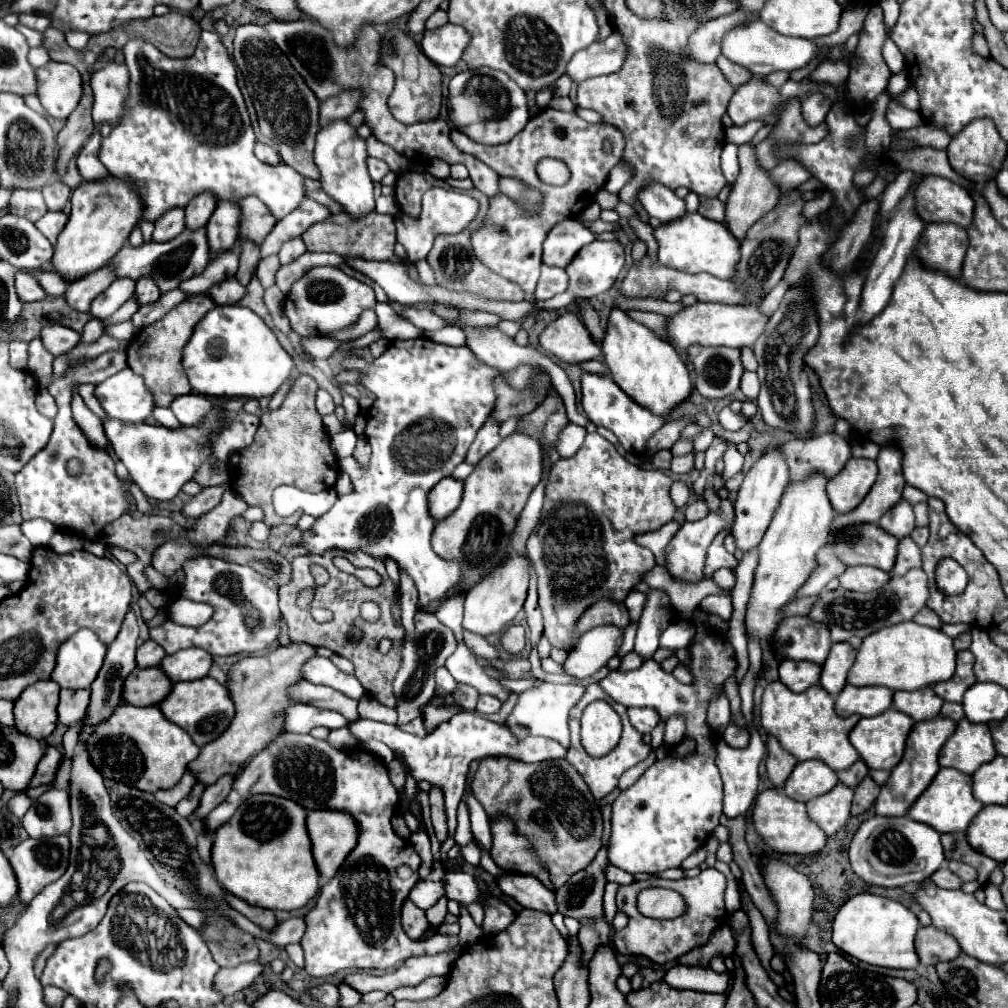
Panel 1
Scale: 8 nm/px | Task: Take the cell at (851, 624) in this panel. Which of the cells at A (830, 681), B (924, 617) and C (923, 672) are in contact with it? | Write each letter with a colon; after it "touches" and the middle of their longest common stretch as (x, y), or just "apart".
A: touches (840, 642)
B: touches (918, 611)
C: touches (887, 626)

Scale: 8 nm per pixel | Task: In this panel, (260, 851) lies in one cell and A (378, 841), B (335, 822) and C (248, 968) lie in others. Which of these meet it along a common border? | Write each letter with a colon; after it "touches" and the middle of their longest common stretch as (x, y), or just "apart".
A: touches (263, 793)
B: touches (311, 847)
C: apart

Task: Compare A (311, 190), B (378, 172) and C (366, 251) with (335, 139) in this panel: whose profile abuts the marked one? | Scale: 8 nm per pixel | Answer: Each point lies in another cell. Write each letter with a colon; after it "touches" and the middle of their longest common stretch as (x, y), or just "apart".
A: touches (330, 196)
B: touches (368, 170)
C: touches (359, 217)

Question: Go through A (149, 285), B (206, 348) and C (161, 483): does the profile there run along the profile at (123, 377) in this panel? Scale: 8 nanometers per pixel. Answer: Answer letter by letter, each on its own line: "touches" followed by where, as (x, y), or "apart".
A: apart
B: apart
C: touches (125, 421)

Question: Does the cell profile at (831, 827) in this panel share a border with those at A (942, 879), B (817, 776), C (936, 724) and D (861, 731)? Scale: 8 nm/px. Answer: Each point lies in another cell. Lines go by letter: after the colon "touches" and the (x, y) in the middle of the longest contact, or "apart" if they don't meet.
A: apart
B: touches (822, 794)
C: apart
D: apart

